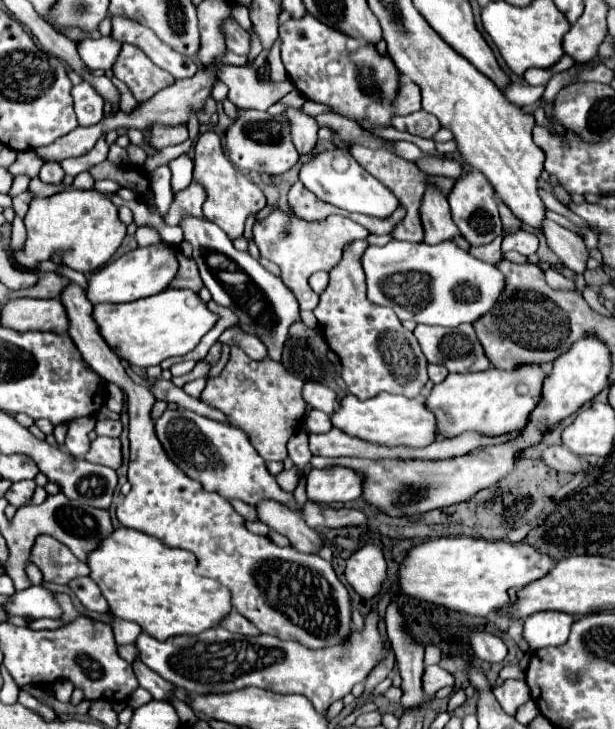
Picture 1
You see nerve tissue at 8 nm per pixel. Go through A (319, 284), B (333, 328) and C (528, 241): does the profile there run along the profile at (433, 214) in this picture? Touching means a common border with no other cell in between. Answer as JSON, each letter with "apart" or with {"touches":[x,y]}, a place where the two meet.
{"A":"apart","B":"apart","C":"apart"}

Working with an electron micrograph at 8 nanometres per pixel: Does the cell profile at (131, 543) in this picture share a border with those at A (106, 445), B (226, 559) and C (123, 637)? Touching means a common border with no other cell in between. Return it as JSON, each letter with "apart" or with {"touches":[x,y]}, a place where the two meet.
{"A":"apart","B":{"touches":[188,551]},"C":{"touches":[126,619]}}

